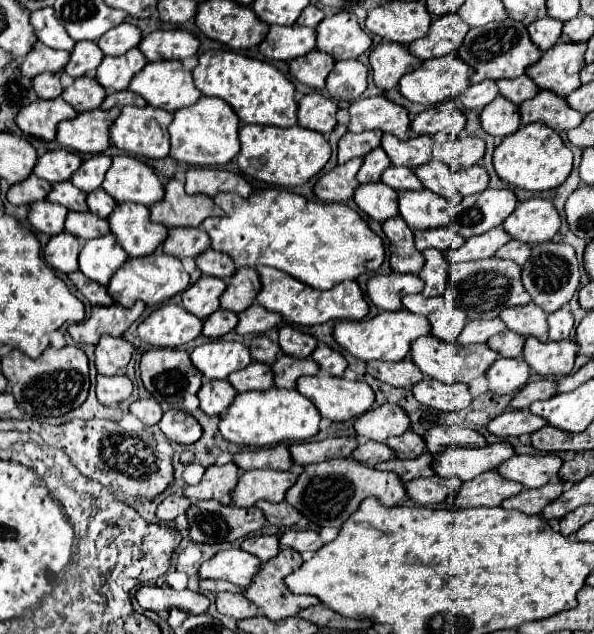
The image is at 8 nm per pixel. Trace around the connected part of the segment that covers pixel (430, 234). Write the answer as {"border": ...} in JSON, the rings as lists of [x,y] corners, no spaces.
{"border":[[[438,227],[438,229],[424,229],[424,231],[414,231],[414,245],[418,251],[424,249],[458,249],[462,247],[464,237],[460,237],[452,227]]]}

